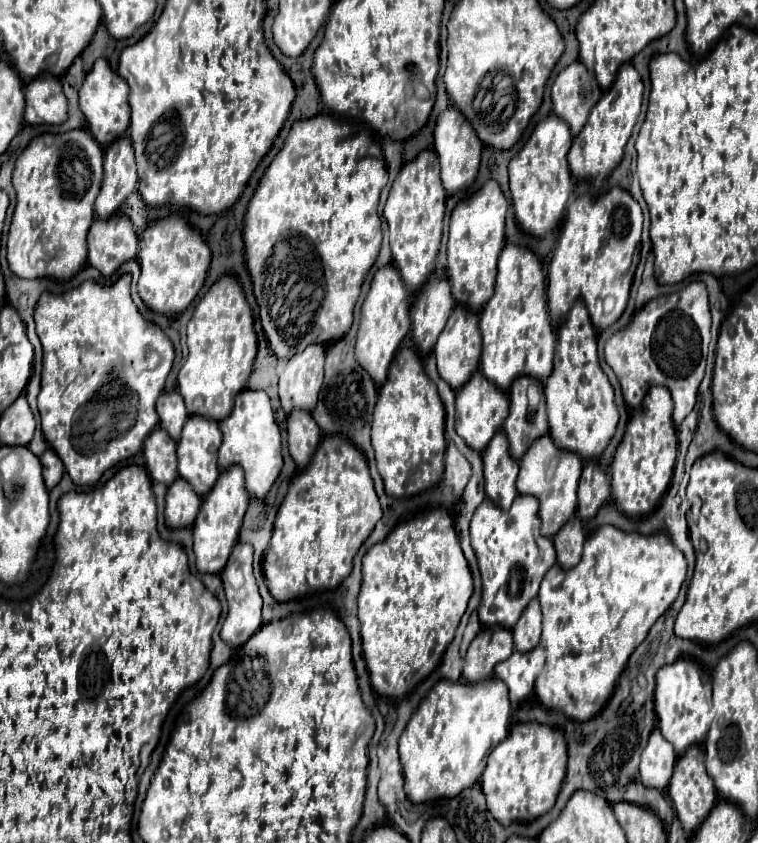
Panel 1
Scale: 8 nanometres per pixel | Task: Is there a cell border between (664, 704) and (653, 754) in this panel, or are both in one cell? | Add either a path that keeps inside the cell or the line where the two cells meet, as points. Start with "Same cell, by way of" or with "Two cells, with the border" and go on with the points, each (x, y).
Two cells, with the border (657, 726), (660, 728), (662, 735), (666, 738), (666, 741), (669, 741), (674, 746), (674, 749), (676, 750), (676, 753), (679, 756)

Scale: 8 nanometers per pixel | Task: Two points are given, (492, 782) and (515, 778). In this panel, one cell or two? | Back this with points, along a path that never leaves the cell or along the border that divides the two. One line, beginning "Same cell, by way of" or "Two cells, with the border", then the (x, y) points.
Same cell, by way of (501, 781)

